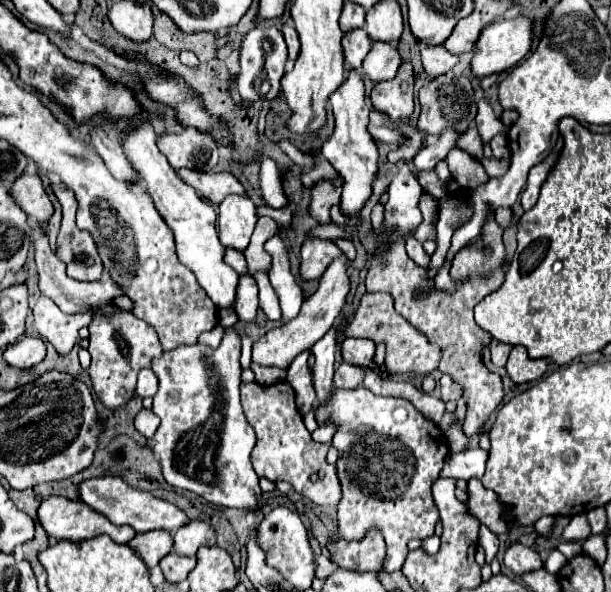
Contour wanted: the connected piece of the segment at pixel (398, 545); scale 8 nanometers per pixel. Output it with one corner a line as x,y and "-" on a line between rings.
358,386
358,388
350,388
350,390
342,390
342,388
334,388
330,392
330,396
326,398
326,402
322,402
318,408
316,408
316,422
318,424
326,424
326,422
332,422
336,426
336,432
334,432
334,438
332,438
332,446
340,452
338,456
338,478
340,478
340,486
342,486
342,500
338,502
338,528
340,528
340,534
342,538
348,538
348,540
354,540
354,538
362,538
372,526
376,526
382,534
384,534
384,540
386,540
386,552
388,552
388,558
386,558
386,564
384,564
384,570
386,572
394,572
394,570
400,570
406,556
408,556
408,540
410,538
428,538
434,534
434,526
438,522
438,510
436,510
436,504
434,504
434,498
432,498
432,484
436,482
438,474
440,474
440,466
444,464
444,458
448,456
448,444
446,440
442,438
442,430
428,418
424,418
414,406
410,400
406,398
394,398
394,396
376,396
372,394
368,388
364,386

